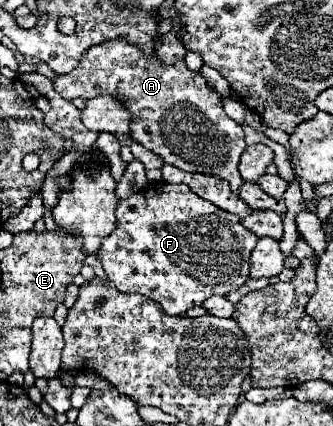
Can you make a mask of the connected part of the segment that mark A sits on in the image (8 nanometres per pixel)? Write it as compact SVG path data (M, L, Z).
M116 38L116 42L92 46L76 70L54 80L54 88L66 100L78 96L88 100L102 94L116 96L130 112L130 136L134 142L140 142L166 164L180 170L224 178L232 192L238 194L242 184L238 162L246 148L244 130L226 116L220 94L198 72L188 70L184 60L178 58L176 64L162 64L156 56L148 58L136 46L128 46L128 42Z

